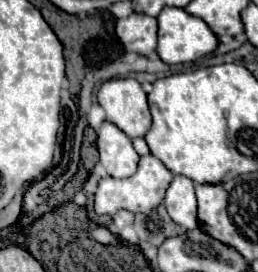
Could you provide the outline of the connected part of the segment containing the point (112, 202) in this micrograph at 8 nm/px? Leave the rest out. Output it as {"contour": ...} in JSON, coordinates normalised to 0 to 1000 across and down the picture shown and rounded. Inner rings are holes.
{"contour":[[[597,570],[543,577],[535,621],[512,651],[450,658],[450,651],[403,651],[380,673],[380,702],[364,710],[364,776],[380,790],[442,790],[465,768],[512,776],[512,783],[581,783],[597,761],[612,761],[636,732],[636,710],[667,665],[667,636],[636,614],[620,585]]]}

